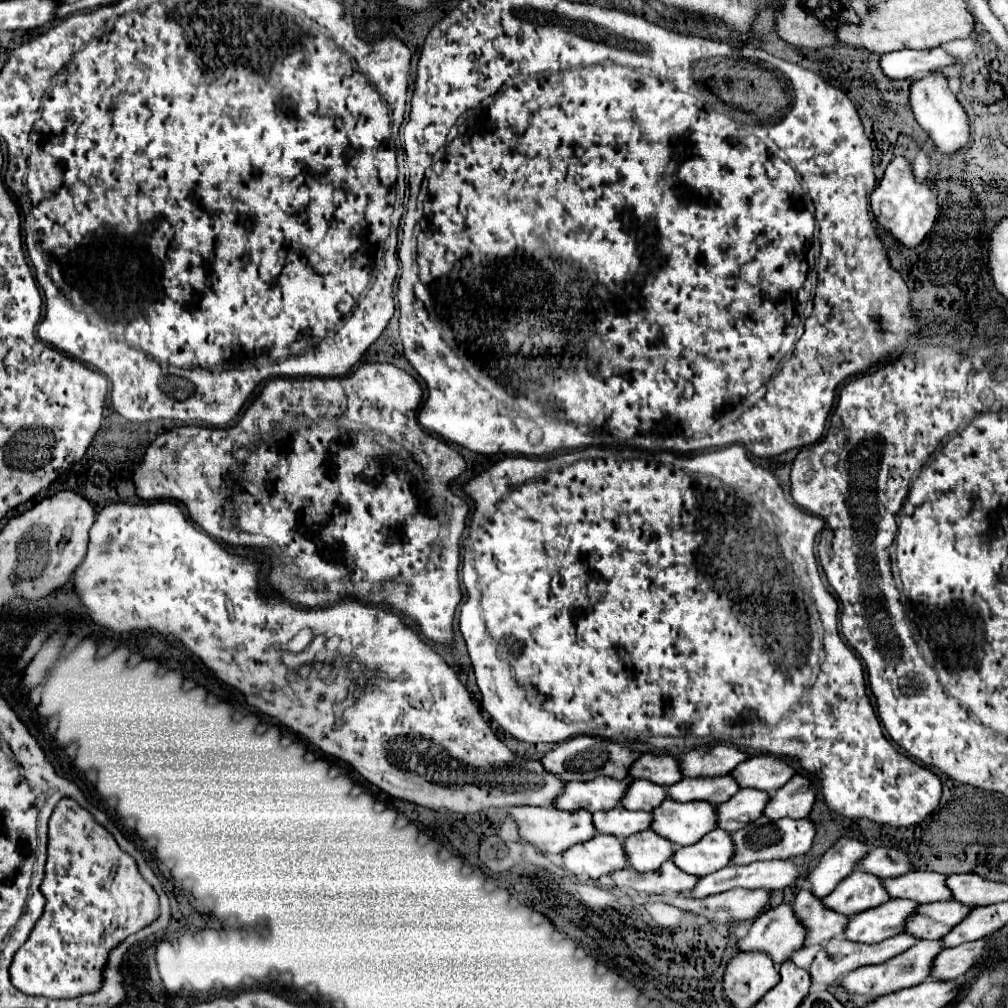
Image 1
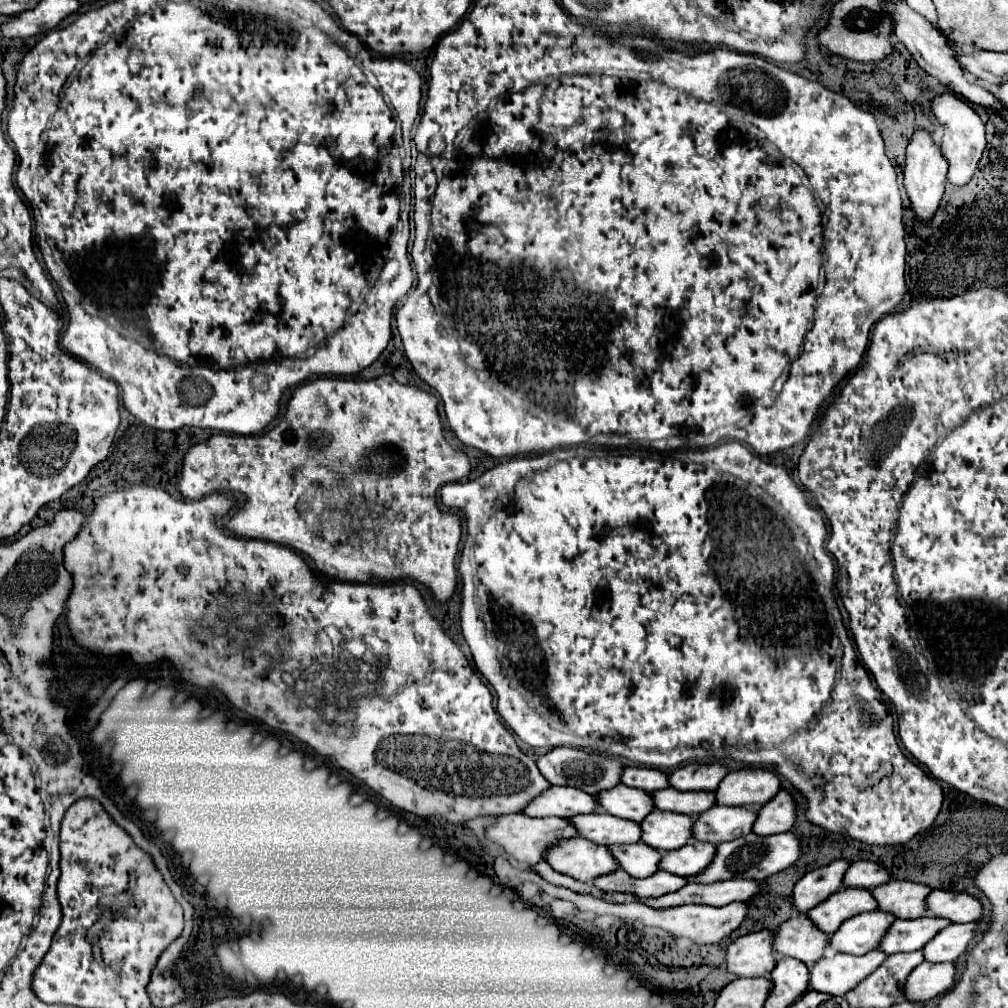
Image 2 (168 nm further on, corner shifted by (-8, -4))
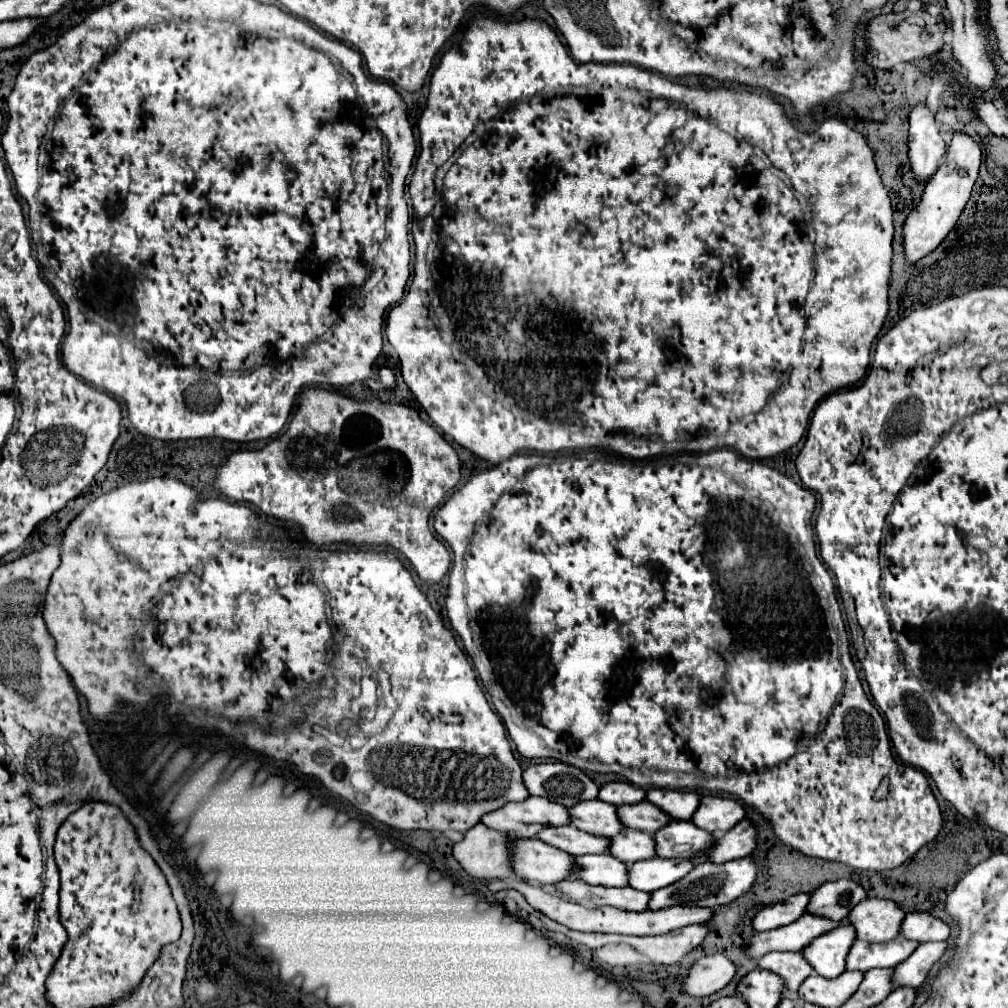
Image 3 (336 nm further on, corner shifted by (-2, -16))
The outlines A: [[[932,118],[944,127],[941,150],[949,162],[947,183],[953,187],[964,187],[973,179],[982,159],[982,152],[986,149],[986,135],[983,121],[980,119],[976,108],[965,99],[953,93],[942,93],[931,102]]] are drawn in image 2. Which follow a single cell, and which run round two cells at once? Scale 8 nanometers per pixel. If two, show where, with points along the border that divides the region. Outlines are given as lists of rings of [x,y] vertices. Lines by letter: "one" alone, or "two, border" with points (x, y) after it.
A: one

